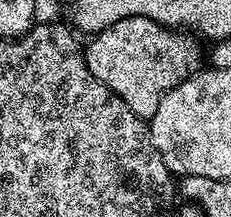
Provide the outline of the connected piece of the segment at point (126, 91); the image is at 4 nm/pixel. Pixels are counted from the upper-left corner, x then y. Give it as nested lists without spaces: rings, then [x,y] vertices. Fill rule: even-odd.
[[[124,18],[88,39],[89,46],[87,42],[84,47],[85,63],[91,76],[111,88],[135,116],[150,120],[165,94],[198,69],[197,61],[201,58],[198,39],[188,36],[193,37],[180,29],[161,26],[150,18]]]

